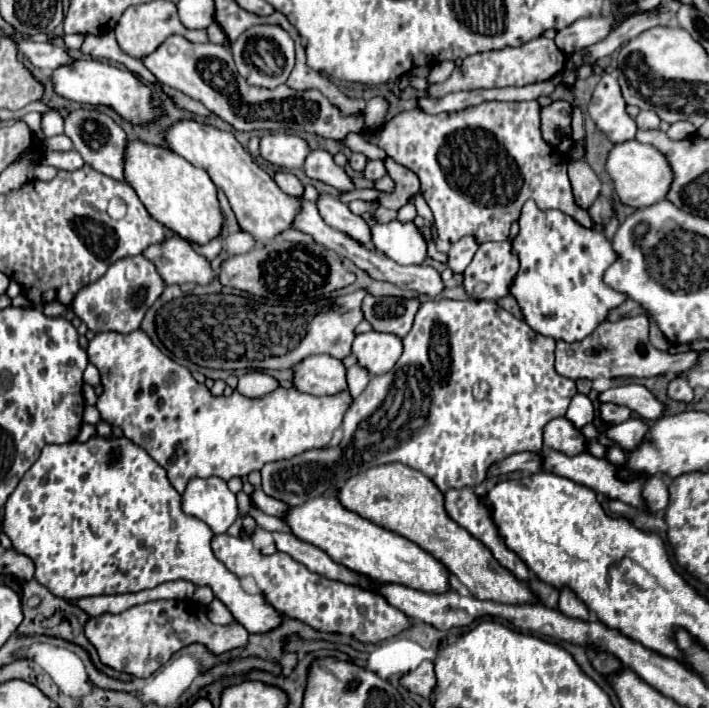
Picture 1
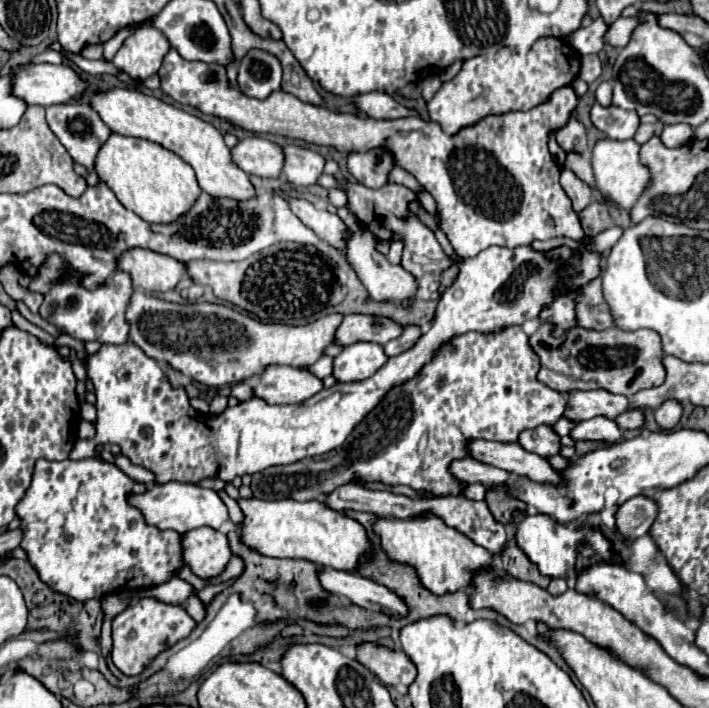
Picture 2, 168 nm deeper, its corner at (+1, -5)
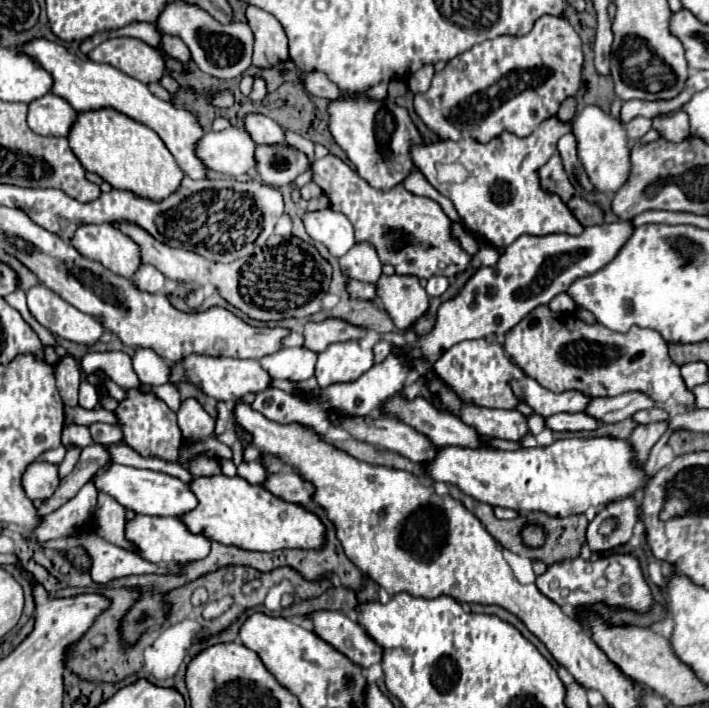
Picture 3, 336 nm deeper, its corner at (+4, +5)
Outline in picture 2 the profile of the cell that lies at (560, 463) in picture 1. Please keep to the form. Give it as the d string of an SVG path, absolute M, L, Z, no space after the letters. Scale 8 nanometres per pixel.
M474 440L470 444L470 456L484 464L492 464L514 472L518 476L526 476L534 482L558 484L558 470L550 466L550 462L538 454L526 452L520 444L498 444L488 440Z

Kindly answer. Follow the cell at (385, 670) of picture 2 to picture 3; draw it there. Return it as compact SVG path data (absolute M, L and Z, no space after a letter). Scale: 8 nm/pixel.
M317 610L305 616L311 622L311 630L325 640L327 644L335 646L337 652L347 656L351 662L367 668L371 664L381 662L381 648L367 636L367 632L349 616L341 612Z

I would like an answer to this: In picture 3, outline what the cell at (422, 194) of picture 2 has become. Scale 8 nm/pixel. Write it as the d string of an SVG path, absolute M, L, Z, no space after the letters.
M453 224L451 228L453 228L453 236L459 240L459 244L463 246L465 252L469 252L469 254L477 254L479 252L479 244L471 236L467 236L463 230L457 230L457 224Z

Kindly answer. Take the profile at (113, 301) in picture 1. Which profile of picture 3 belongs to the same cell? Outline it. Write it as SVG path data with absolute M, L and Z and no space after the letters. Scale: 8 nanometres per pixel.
M45 284L35 286L27 292L27 308L33 318L49 332L83 346L97 344L105 330L101 322L67 304Z

